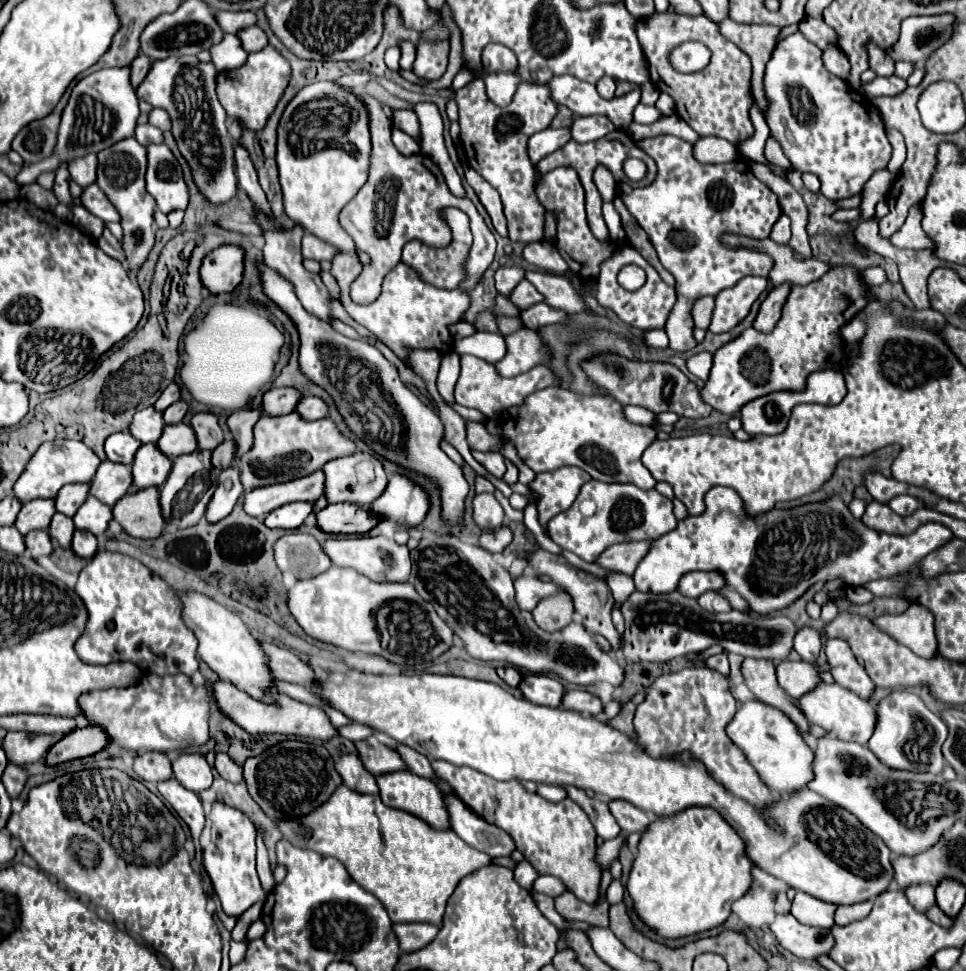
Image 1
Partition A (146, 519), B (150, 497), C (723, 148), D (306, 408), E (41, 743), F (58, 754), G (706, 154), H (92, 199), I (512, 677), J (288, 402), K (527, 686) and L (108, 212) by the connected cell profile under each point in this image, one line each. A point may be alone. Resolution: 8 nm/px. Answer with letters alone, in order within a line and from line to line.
A B
C G
D
E
F
H L
I
J
K

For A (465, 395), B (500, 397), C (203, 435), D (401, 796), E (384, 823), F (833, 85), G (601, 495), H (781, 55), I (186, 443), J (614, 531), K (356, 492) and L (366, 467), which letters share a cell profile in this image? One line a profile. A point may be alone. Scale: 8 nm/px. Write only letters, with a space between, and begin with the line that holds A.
A B
C
D
E
F H
G J
I
K L

